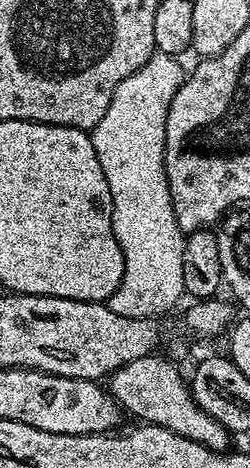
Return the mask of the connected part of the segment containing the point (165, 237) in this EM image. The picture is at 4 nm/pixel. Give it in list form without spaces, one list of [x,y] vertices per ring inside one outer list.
[[[156,52],[141,68],[137,68],[137,72],[133,72],[133,76],[125,76],[125,80],[121,80],[121,84],[117,84],[117,92],[113,92],[113,100],[109,100],[109,109],[105,111],[105,116],[101,116],[99,123],[89,132],[91,143],[97,152],[97,160],[101,160],[101,172],[105,172],[105,180],[109,180],[109,192],[113,196],[113,236],[117,236],[117,244],[121,248],[121,256],[125,260],[125,272],[121,284],[117,288],[117,292],[113,292],[113,296],[109,296],[106,301],[107,306],[113,308],[113,312],[117,312],[117,316],[159,318],[166,310],[173,309],[178,304],[179,297],[184,297],[185,294],[183,289],[185,284],[185,235],[183,229],[177,224],[177,216],[173,212],[169,180],[165,176],[165,163],[163,163],[165,124],[169,120],[169,104],[173,104],[173,96],[177,96],[185,77],[185,69],[183,70],[181,62],[178,57]]]

